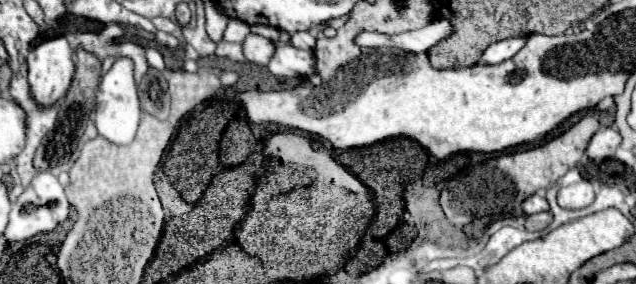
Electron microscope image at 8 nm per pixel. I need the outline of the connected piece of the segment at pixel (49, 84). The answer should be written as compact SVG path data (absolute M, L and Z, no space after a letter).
M63 35L35 45L27 57L27 65L35 101L41 105L53 105L67 93L75 73L75 59L73 49Z

